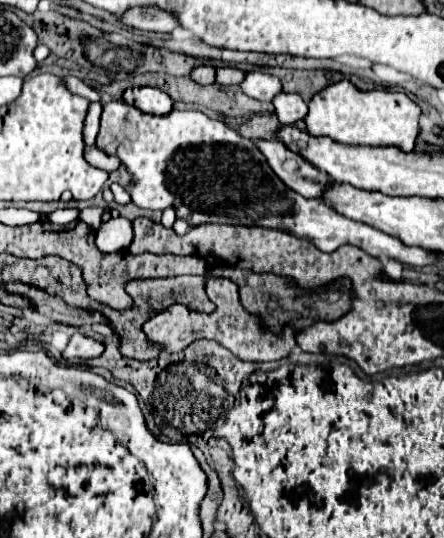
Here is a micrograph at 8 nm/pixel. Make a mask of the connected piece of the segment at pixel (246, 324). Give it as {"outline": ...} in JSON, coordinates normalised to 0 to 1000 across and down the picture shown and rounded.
{"outline":[[[466,520],[466,546],[475,550],[475,561],[489,565],[489,576],[480,584],[448,584],[426,576],[421,569],[390,565],[381,576],[367,576],[363,584],[345,587],[327,606],[322,617],[331,617],[336,632],[349,639],[367,639],[376,654],[399,654],[430,639],[435,632],[498,632],[493,639],[511,647],[516,654],[534,658],[543,669],[565,669],[565,673],[597,673],[597,669],[633,669],[655,658],[660,651],[660,610],[642,610],[633,625],[619,625],[610,617],[597,617],[583,602],[579,587],[565,587],[552,580],[538,565],[538,539],[520,520]]]}

